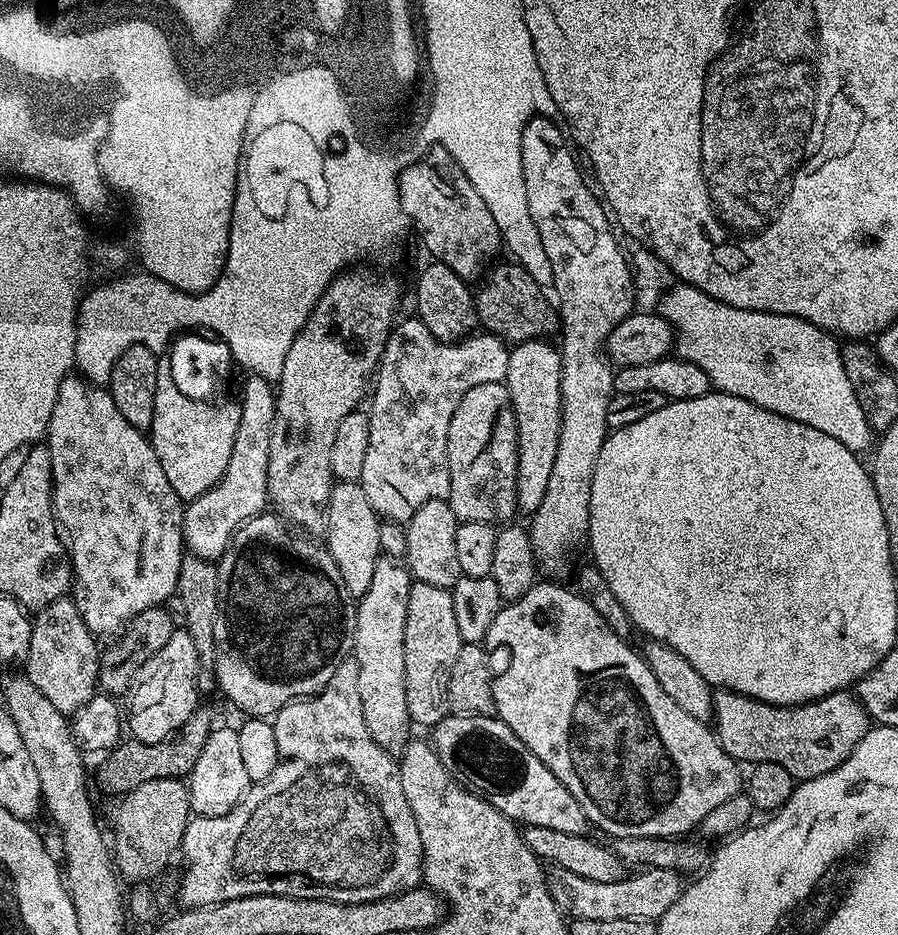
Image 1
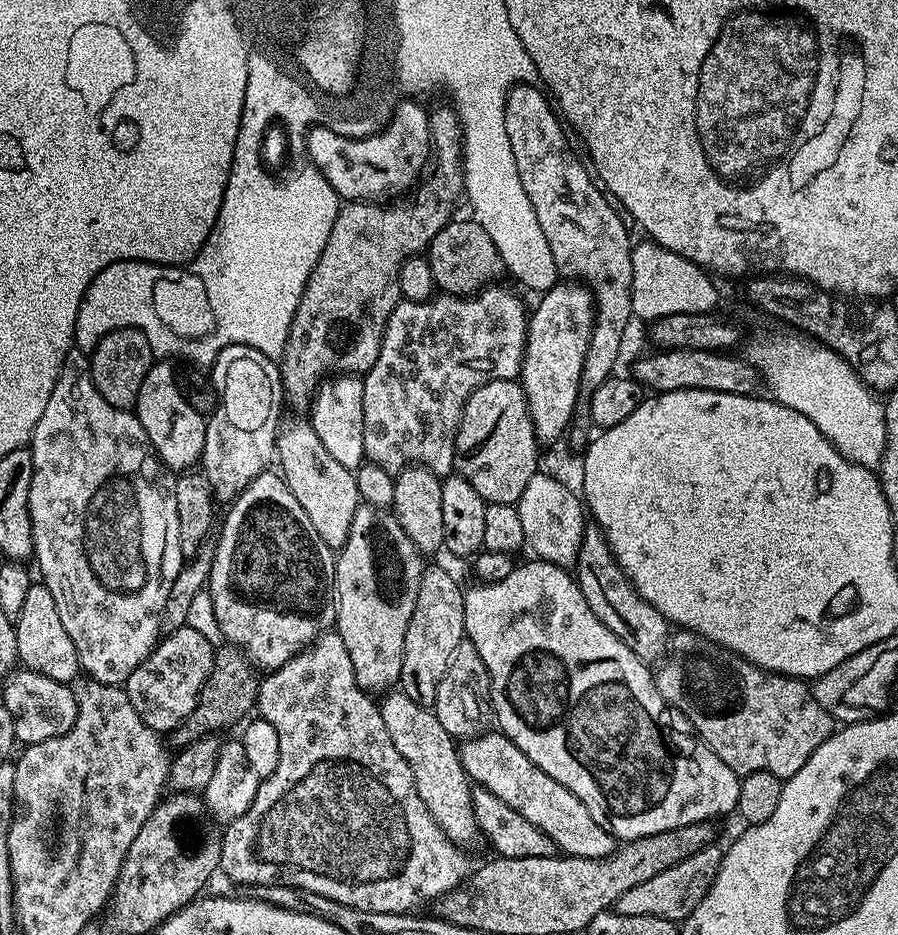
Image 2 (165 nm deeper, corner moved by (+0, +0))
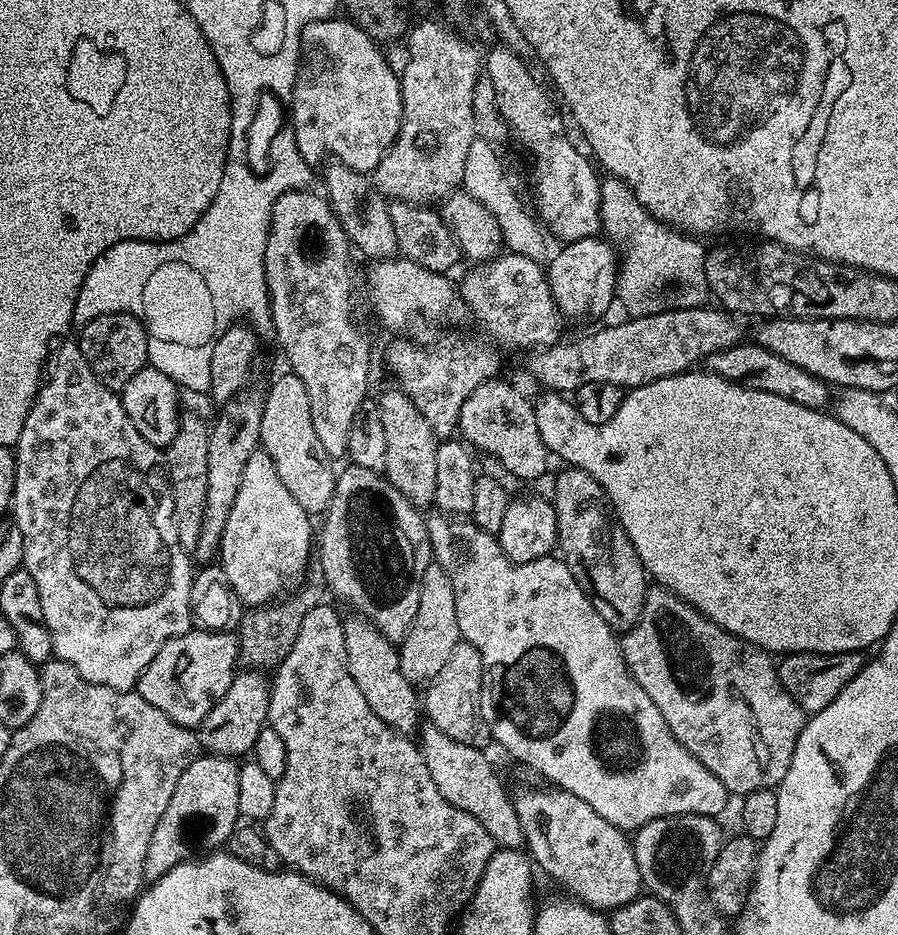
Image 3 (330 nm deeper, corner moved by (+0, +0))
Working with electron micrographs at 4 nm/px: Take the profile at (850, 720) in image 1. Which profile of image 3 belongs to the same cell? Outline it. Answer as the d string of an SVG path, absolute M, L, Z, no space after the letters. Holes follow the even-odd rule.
M659 586L649 587L648 593L644 595L642 614L636 625L623 633L620 649L634 682L638 682L638 686L642 686L642 690L646 690L650 702L654 702L654 706L658 706L658 714L662 714L662 718L666 718L666 726L670 726L670 734L674 734L674 738L678 738L678 742L682 746L686 746L686 750L690 750L690 754L694 754L694 758L698 758L698 762L702 762L702 766L706 766L706 770L710 770L710 774L714 774L714 778L718 778L718 782L722 782L722 786L726 786L729 794L742 798L754 790L775 789L782 782L782 778L786 778L786 770L790 770L796 743L804 729L806 714L782 686L776 673L777 661L764 649L730 634L722 626L718 626L710 618L703 616L694 606L690 606L685 600L674 595L669 588Z

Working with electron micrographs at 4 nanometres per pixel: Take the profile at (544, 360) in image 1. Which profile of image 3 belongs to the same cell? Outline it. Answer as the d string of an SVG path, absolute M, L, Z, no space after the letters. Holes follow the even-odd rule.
M594 236L569 240L561 248L564 249L556 257L553 255L546 264L548 285L561 317L568 319L569 316L572 320L596 320L599 316L606 315L608 307L616 300L617 249L607 239Z

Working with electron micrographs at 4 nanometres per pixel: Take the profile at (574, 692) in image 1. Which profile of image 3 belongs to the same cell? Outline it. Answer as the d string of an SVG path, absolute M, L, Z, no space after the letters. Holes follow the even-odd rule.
M499 539L492 544L492 548L432 548L432 554L434 563L442 566L442 570L446 570L446 574L450 578L450 586L454 586L454 606L458 610L460 639L470 642L470 646L474 646L478 650L478 654L482 654L482 686L484 689L480 695L480 709L482 710L482 718L488 723L488 729L490 730L492 739L497 745L500 743L518 763L525 764L528 768L533 768L540 776L545 776L548 779L545 781L551 782L555 787L560 788L564 792L569 792L578 798L582 798L582 802L586 802L594 810L598 810L598 814L602 814L602 818L606 818L606 822L610 822L614 826L625 830L635 830L646 826L646 822L654 822L654 818L666 818L667 816L698 814L699 816L719 817L719 812L727 806L728 800L730 801L730 794L726 790L726 786L722 786L722 782L718 782L718 778L714 778L714 774L710 774L710 770L706 770L706 766L702 766L702 762L698 762L698 758L694 758L694 754L690 754L690 750L686 750L686 746L682 746L678 742L678 738L674 738L674 734L670 734L670 726L666 726L666 718L662 718L662 714L658 714L658 706L654 706L654 702L650 702L646 690L642 690L642 686L638 686L638 682L634 682L634 678L630 674L630 670L624 661L624 655L620 649L620 640L618 639L617 633L602 618L602 614L598 614L598 610L594 610L590 598L584 593L582 586L578 586L574 574L570 574L570 570L564 565L563 559L551 555L538 558L529 564L515 564L506 558Z

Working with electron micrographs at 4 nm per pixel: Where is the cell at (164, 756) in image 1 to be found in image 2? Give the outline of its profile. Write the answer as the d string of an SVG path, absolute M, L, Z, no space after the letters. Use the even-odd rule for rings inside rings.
M227 642L221 645L221 648L219 645L215 649L216 663L212 665L212 673L202 686L194 710L170 733L170 740L173 740L171 743L176 743L177 749L201 740L203 736L223 733L223 728L232 728L236 723L239 725L249 715L247 712L256 708L256 696L260 692L261 681L257 669L241 648Z

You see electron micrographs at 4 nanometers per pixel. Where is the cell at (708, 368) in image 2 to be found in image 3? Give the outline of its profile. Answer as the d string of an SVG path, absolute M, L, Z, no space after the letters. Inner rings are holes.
M741 342L722 352L710 354L706 361L706 368L715 376L726 378L738 386L746 386L750 390L762 390L766 394L778 394L778 398L790 398L798 402L798 406L824 410L830 404L829 385L814 374L802 370L802 366L794 366L794 362L786 362L786 358L778 358L778 354L770 354L770 350L754 342L748 344Z

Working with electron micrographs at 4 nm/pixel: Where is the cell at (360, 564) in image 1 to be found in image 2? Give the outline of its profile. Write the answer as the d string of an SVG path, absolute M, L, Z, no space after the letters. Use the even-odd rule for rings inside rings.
M307 419L292 420L289 424L287 421L281 427L276 438L276 456L278 464L280 460L279 471L294 498L298 498L298 506L306 510L306 518L310 518L314 530L318 530L318 538L333 550L341 548L350 534L354 514L362 503L353 469L340 465L327 452Z

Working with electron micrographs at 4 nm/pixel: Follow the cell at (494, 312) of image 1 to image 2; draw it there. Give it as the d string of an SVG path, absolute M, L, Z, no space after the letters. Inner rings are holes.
M474 218L449 220L427 246L426 259L430 266L432 283L441 293L450 296L470 296L481 288L491 285L499 276L505 275L504 263L494 246L490 242L490 234L486 234L483 224Z

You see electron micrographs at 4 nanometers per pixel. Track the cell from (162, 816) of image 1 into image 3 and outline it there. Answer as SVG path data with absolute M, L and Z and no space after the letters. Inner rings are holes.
M237 671L230 682L230 690L222 694L220 701L210 710L210 714L206 714L206 718L198 725L201 749L214 756L247 757L254 742L258 742L258 734L268 723L271 693L269 677L263 671Z

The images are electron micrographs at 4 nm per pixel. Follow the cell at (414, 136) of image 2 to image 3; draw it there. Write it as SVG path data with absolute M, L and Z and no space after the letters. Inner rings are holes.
M329 18L322 24L314 24L308 28L307 41L305 44L305 49L307 49L306 59L299 69L296 77L296 85L292 88L292 98L290 101L290 134L296 139L296 151L302 154L302 158L309 166L316 166L316 163L320 160L320 151L325 148L325 150L332 155L332 158L335 158L346 167L350 167L354 171L363 174L371 174L378 166L378 162L382 162L384 155L391 150L392 143L396 141L396 136L400 132L400 123L402 122L402 114L404 113L402 94L400 93L400 77L397 69L392 69L391 66L388 65L387 58L380 53L381 45L377 43L377 41L368 36L358 25L353 24L351 19L340 19L341 18Z

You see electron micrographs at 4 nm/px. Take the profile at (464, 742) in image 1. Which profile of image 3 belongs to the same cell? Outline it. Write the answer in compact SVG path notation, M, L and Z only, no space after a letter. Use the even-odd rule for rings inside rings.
M555 786L544 787L548 788L532 788L529 792L515 797L518 822L522 822L526 851L534 861L535 867L539 871L541 868L550 879L557 880L562 887L569 888L574 894L572 896L589 908L597 910L621 908L641 895L640 871L638 862L634 858L629 833L625 829L606 822L606 818L602 818L598 810L582 802L582 798Z

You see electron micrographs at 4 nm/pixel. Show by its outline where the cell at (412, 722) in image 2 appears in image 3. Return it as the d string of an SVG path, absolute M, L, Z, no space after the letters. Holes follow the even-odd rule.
M348 614L343 621L350 678L354 678L358 690L362 690L362 698L370 702L370 710L374 710L386 726L396 732L415 733L422 724L422 700L417 689L406 682L406 674L402 674L397 645L387 640L365 616Z

